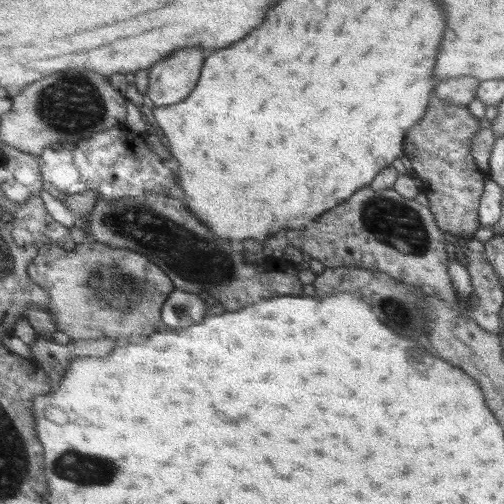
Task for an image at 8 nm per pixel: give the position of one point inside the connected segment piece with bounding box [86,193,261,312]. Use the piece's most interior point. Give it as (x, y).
(160, 228)

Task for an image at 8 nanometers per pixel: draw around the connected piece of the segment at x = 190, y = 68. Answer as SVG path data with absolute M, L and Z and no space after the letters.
M184 48L182 52L176 52L170 56L170 60L162 60L162 64L154 64L149 68L149 86L147 97L156 107L170 107L173 104L182 103L192 94L198 82L203 62L208 54L203 48Z

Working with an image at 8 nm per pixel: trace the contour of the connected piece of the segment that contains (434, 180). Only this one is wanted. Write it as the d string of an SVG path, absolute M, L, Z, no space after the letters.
M431 100L428 104L428 112L424 118L409 128L405 136L404 154L407 156L415 170L414 176L418 183L423 185L430 193L429 210L433 214L440 230L446 231L458 239L472 239L472 234L478 230L478 206L480 196L484 192L484 174L479 171L478 165L471 155L469 146L471 138L482 129L488 127L488 121L484 118L476 118L470 114L467 105L446 104L442 100Z

